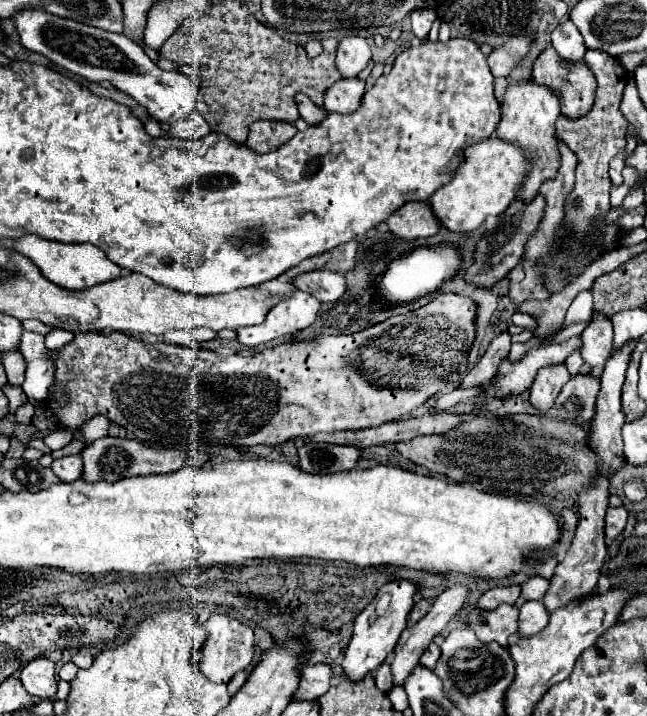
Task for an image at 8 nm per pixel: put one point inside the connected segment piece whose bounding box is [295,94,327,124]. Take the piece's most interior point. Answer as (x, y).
(313, 114)

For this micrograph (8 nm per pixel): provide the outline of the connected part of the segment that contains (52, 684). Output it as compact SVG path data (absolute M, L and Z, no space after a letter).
M35 658L21 670L23 688L37 698L55 700L57 696L57 680L55 680L55 664L47 658Z

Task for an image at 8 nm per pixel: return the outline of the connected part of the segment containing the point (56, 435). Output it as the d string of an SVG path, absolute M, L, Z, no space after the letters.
M65 430L65 432L53 432L53 434L49 434L43 442L45 442L45 446L49 446L51 450L59 450L59 448L63 448L65 444L69 444L71 440L73 440L71 432Z

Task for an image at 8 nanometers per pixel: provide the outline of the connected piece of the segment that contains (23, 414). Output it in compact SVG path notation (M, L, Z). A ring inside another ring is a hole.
M28 403L20 406L15 412L15 420L17 423L30 424L35 413L35 406Z

